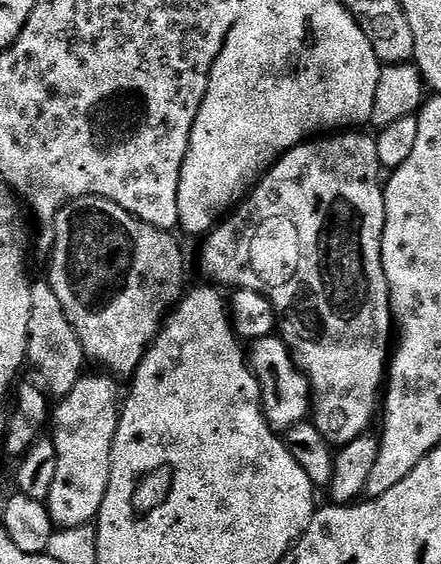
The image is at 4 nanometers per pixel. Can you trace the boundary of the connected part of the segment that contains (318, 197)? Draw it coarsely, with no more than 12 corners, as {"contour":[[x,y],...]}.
{"contour":[[287,150],[200,266],[268,298],[339,448],[394,323],[378,152]]}

